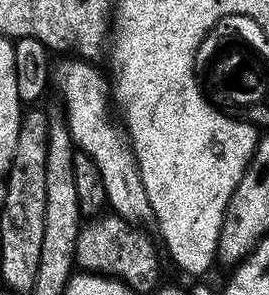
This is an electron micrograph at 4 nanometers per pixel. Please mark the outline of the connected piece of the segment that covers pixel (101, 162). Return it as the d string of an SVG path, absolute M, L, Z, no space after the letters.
M81 58L72 59L65 61L58 70L56 67L55 88L57 84L57 92L65 103L63 121L70 130L73 143L80 151L89 155L91 162L95 162L99 178L103 178L105 203L112 213L138 226L148 225L153 220L153 207L147 198L147 190L143 190L143 178L137 169L137 159L133 157L127 133L111 111L106 77L104 80L93 69L92 63Z

